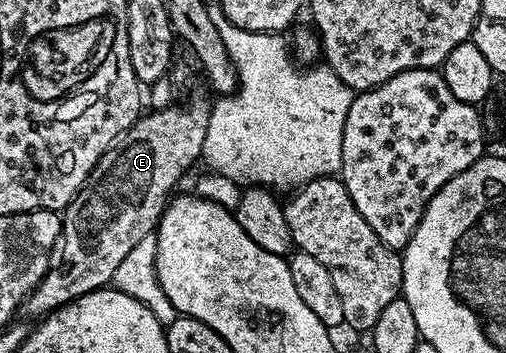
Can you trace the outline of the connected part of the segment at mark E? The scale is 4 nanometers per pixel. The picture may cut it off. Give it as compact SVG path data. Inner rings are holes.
M200 96L181 108L145 111L106 154L102 154L88 176L88 183L63 209L54 263L36 289L25 296L18 309L21 317L43 318L82 294L113 283L115 271L126 254L146 235L155 233L160 215L173 195L172 187L195 160L203 157L209 111L209 101Z

